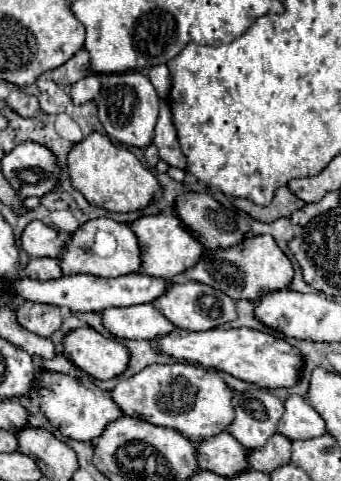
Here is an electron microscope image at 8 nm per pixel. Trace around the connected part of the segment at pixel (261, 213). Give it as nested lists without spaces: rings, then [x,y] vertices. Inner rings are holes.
[[[287,188],[275,190],[275,198],[271,200],[269,206],[257,206],[251,200],[245,200],[245,198],[233,198],[233,204],[239,210],[247,212],[251,218],[261,220],[261,222],[273,222],[273,220],[289,216],[293,210],[299,210],[299,208],[305,206],[305,202],[295,198],[295,194],[291,194]]]

